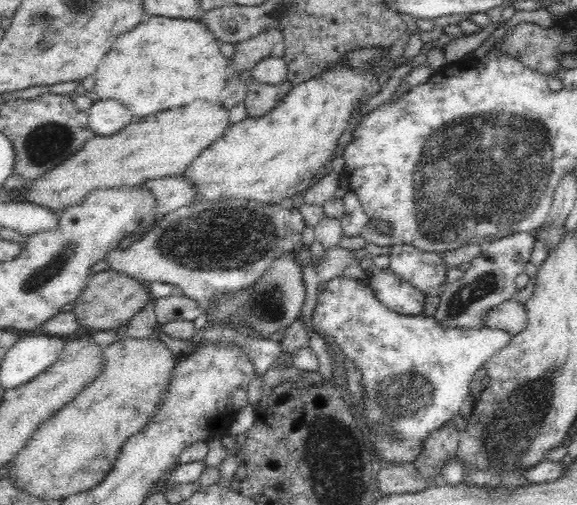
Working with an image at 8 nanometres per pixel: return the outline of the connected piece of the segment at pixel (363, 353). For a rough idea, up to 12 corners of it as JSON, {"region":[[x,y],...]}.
{"region":[[365,279],[312,325],[361,371],[376,456],[413,463],[511,335],[399,314]]}

